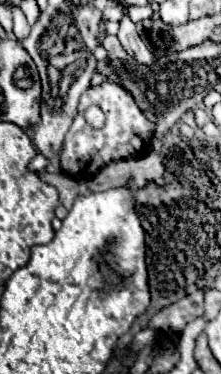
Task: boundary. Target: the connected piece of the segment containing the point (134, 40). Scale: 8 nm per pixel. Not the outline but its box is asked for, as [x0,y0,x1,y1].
[118,18,156,66]

